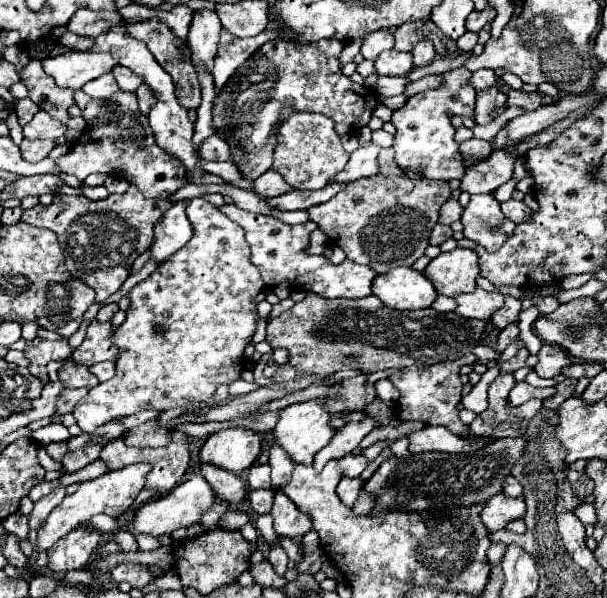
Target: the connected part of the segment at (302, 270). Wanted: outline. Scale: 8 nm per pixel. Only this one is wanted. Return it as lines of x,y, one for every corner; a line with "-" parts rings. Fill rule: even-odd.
223,206
221,212
225,212
245,230
245,240
251,248
251,264
259,268
261,280
267,288
275,288
281,282
289,282
293,290
309,290
315,282
315,292
323,298
363,298
371,294
371,282
375,278
375,272
369,266
355,264
353,260
345,260
335,266
323,254
307,254
309,236
317,228
317,224
305,222
291,226
277,220
275,216
247,212
237,206

